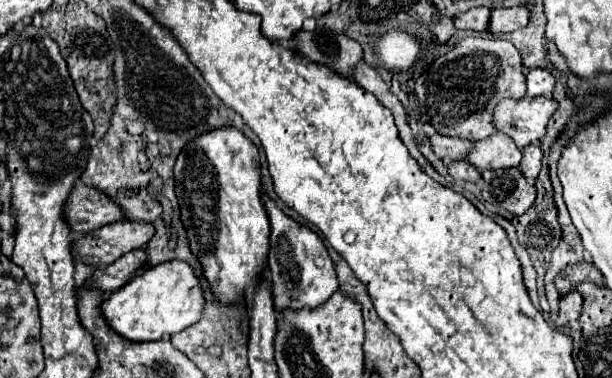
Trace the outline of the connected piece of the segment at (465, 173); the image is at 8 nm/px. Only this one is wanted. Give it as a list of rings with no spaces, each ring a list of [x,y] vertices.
[[[468,160],[452,162],[452,164],[448,166],[448,172],[450,172],[450,176],[456,178],[456,180],[466,180],[466,182],[480,182],[480,180],[482,180],[478,168],[474,168],[472,164],[468,164]]]

